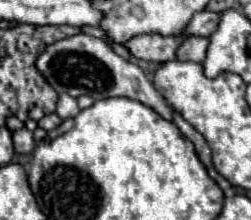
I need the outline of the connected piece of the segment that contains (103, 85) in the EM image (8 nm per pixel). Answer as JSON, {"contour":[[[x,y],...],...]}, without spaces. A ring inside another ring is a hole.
{"contour":[[[78,34],[66,40],[60,40],[58,44],[52,44],[38,56],[38,70],[46,76],[46,80],[52,84],[52,88],[58,94],[68,94],[72,98],[78,96],[90,96],[94,100],[110,98],[110,96],[126,96],[132,100],[140,100],[142,104],[154,108],[162,118],[170,120],[172,110],[168,108],[164,96],[154,88],[154,84],[146,78],[142,68],[122,56],[118,56],[112,46],[104,40],[98,40],[90,34]]]}

